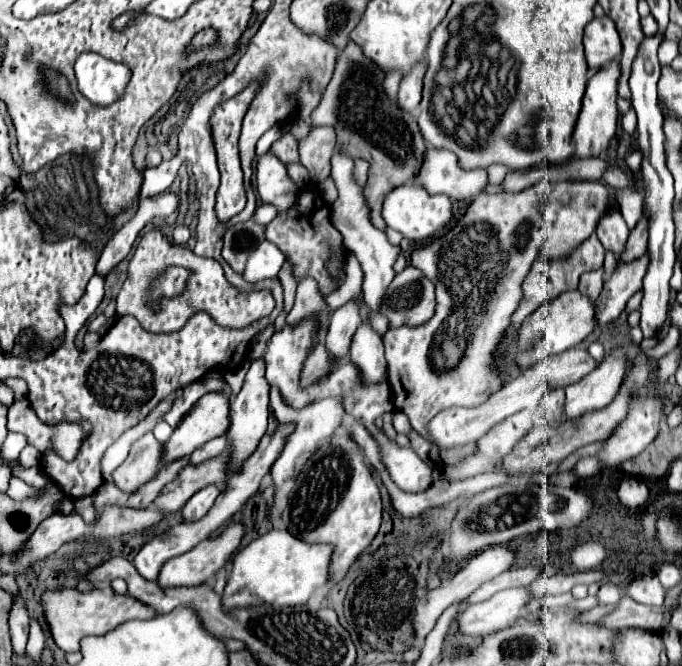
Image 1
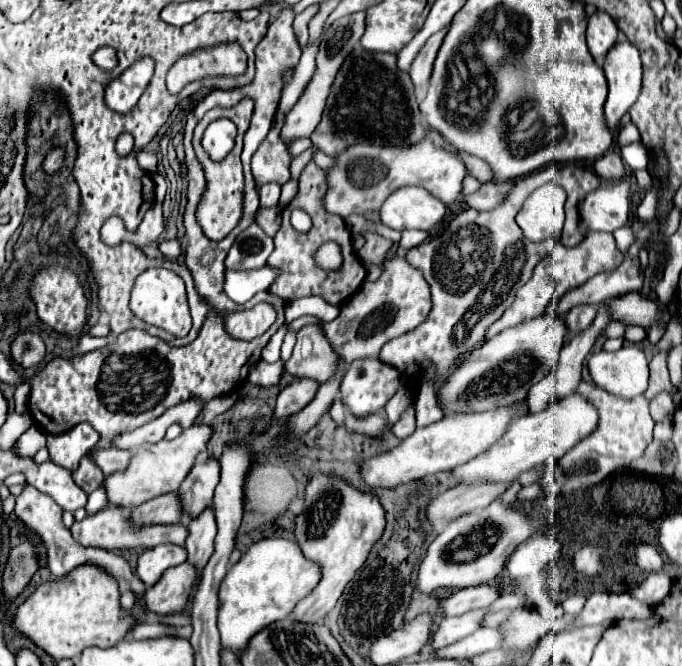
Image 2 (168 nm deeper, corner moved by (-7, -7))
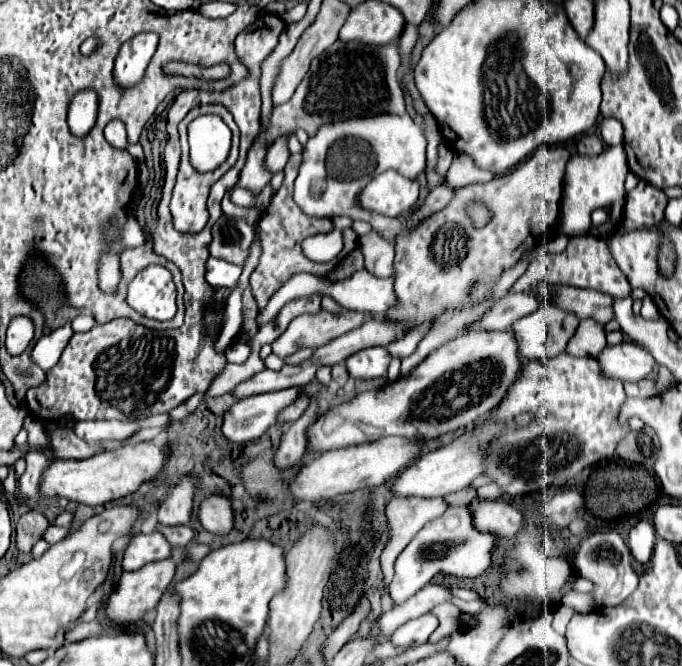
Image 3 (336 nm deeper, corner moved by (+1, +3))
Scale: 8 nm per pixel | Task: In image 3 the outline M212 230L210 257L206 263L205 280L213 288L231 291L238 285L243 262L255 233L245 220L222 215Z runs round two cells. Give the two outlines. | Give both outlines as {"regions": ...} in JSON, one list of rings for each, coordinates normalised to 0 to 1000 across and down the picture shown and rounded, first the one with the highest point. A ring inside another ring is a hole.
{"regions":[[[[326,323],[311,345],[308,386],[356,399],[374,350],[359,330]]],[[[306,386],[302,395],[301,420],[312,432],[328,432],[339,437],[349,428],[355,402],[349,396]]]]}

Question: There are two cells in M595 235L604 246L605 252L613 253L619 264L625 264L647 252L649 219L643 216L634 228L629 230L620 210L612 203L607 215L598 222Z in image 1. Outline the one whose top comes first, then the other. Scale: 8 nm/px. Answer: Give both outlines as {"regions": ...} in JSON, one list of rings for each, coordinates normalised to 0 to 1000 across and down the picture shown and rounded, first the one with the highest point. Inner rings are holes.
{"regions":[[[[897,305],[890,323],[877,333],[872,347],[880,365],[886,369],[887,378],[896,378],[903,389],[911,390],[912,381],[918,377],[918,365],[922,354],[922,341],[903,306]]],[[[943,324],[933,335],[927,345],[922,345],[922,354],[918,365],[918,377],[913,378],[908,396],[916,396],[928,389],[935,389],[949,378],[949,366],[952,357],[952,329]]]]}

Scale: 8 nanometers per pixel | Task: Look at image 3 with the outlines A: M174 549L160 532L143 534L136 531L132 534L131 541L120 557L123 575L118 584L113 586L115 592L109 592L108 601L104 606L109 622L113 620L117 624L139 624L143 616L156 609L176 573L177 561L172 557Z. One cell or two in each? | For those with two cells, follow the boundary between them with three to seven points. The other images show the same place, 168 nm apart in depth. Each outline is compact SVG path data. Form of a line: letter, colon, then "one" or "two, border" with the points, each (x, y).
A: two, border (171, 557), (157, 559), (135, 570), (124, 571)

